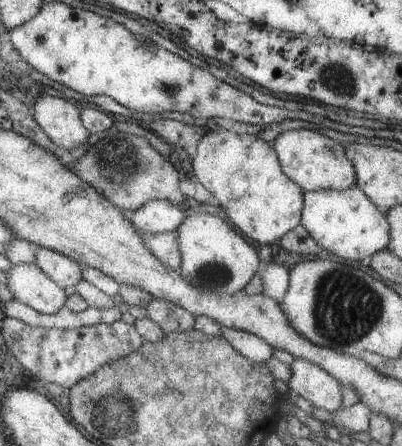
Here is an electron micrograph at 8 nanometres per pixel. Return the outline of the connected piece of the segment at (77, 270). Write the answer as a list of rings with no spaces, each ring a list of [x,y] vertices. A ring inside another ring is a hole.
[[[39,247],[36,265],[63,288],[77,286],[82,281],[83,269],[79,263],[53,249]]]

